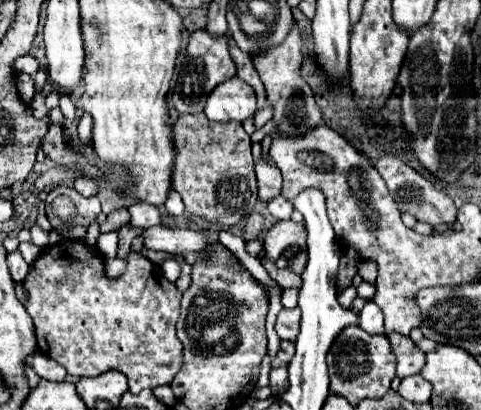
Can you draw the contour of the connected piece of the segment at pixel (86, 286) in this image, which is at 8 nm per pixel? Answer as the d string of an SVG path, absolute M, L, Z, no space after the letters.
M78 239L76 245L72 245L72 241L62 241L40 253L36 263L30 267L26 287L30 293L26 311L36 327L38 349L66 367L70 375L94 377L108 369L118 369L126 373L130 391L140 393L142 389L170 385L176 373L182 369L184 349L176 335L182 293L164 277L160 265L148 261L144 255L132 251L126 273L118 279L108 279L104 273L102 255L96 249L86 247L82 239Z

